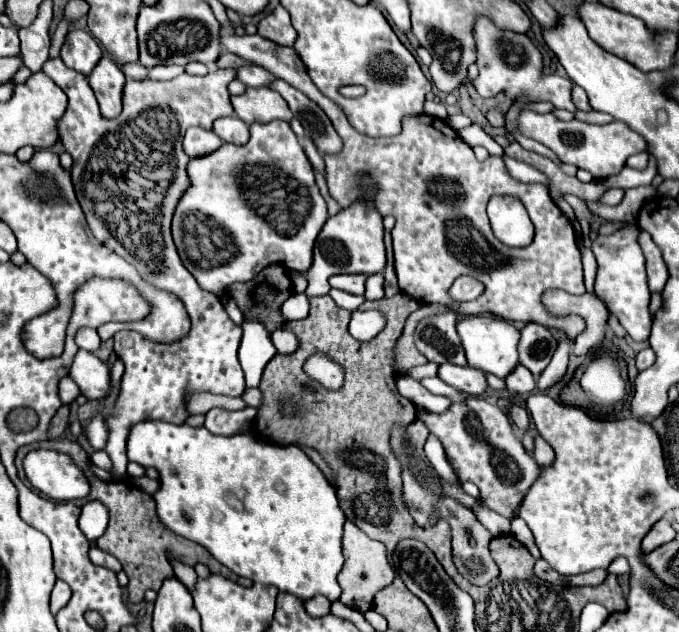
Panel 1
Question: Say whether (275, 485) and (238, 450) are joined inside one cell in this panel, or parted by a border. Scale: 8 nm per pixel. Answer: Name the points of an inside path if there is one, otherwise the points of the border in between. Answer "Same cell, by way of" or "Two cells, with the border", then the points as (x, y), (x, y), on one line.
Same cell, by way of (256, 474)

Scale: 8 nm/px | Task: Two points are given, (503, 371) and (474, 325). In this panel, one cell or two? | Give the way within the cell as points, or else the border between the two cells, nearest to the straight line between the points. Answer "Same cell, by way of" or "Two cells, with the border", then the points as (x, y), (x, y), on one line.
Same cell, by way of (500, 368)

